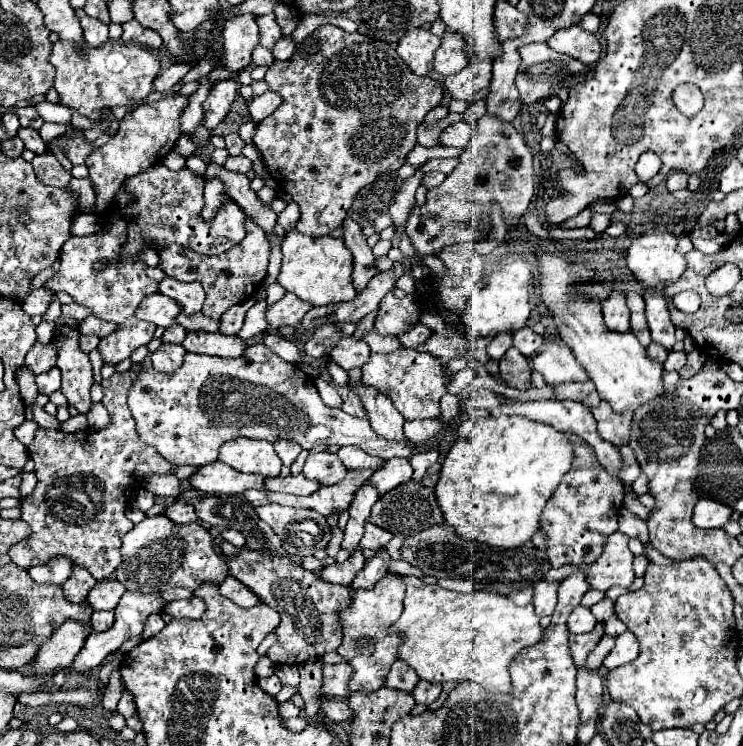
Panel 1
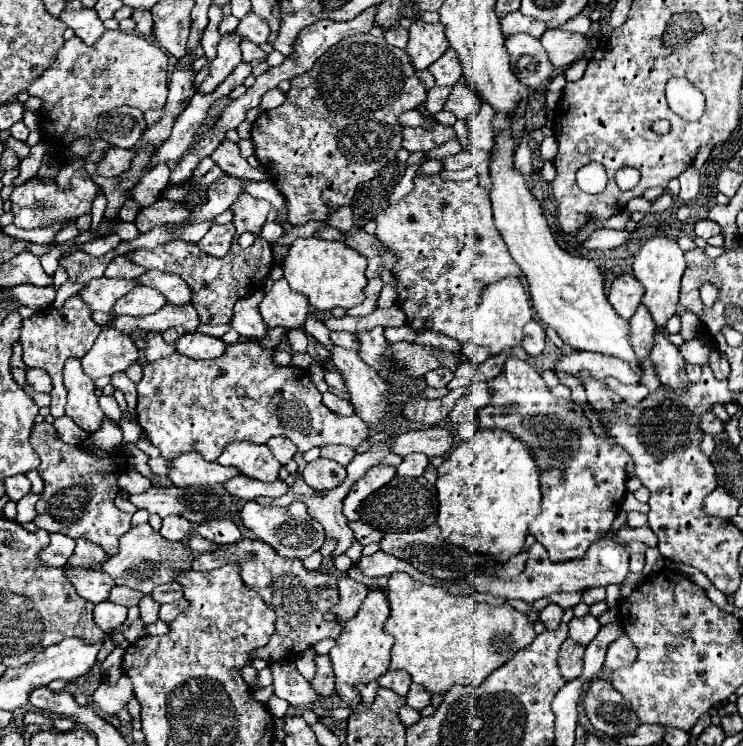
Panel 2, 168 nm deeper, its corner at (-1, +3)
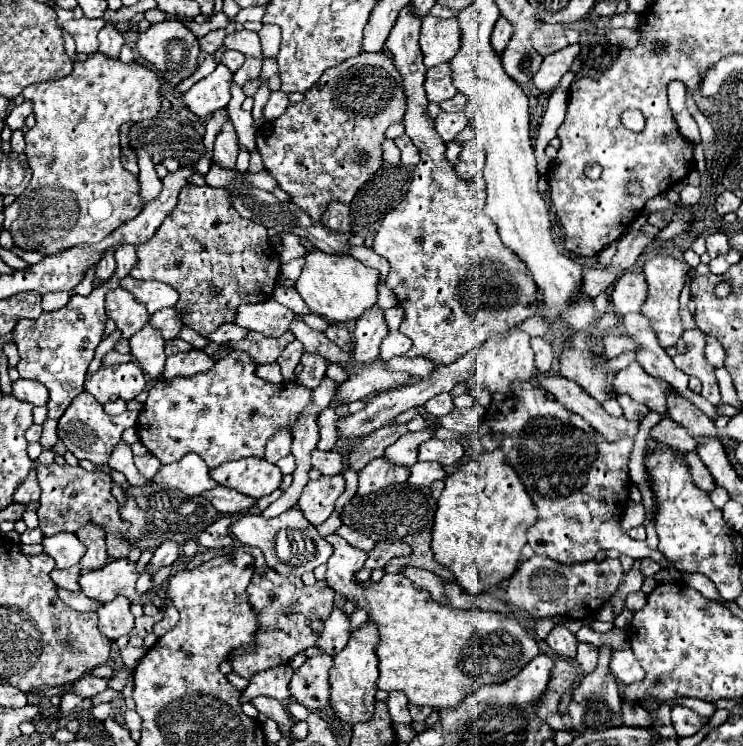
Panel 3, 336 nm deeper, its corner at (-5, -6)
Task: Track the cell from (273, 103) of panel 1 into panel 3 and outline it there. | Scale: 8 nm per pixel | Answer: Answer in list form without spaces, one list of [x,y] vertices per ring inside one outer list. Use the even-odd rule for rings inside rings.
[[[283,90],[271,92],[271,96],[269,96],[267,104],[265,104],[265,118],[267,118],[267,120],[279,118],[279,116],[285,112],[287,104],[289,104],[289,98],[287,98],[287,94],[285,94]]]

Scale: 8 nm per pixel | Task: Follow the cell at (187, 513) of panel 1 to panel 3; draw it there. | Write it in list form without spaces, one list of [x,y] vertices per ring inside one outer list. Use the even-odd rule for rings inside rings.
[[[163,542],[157,550],[155,550],[155,554],[153,554],[153,558],[149,560],[149,564],[151,566],[155,566],[155,568],[163,568],[163,566],[169,566],[169,564],[173,564],[175,560],[177,560],[177,556],[179,556],[179,546],[175,544],[175,542]]]

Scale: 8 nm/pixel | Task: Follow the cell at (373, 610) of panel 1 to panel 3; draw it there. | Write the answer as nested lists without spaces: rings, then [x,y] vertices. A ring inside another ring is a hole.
[[[363,624],[359,630],[351,634],[347,646],[335,656],[335,662],[329,672],[329,704],[333,712],[347,724],[367,722],[373,716],[377,678],[379,678],[379,660],[375,656],[375,646],[379,642],[379,632],[375,624]]]

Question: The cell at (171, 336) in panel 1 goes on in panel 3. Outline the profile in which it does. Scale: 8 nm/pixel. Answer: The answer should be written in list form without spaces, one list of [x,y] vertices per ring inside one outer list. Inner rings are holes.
[[[169,340],[167,344],[165,344],[165,354],[167,356],[173,356],[173,354],[177,354],[177,352],[185,352],[185,350],[191,350],[191,346],[187,344],[187,342],[183,342],[183,340]]]

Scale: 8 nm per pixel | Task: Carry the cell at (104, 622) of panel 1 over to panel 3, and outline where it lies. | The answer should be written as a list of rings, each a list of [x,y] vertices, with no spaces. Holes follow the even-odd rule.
[[[117,596],[115,600],[97,608],[99,614],[99,632],[109,640],[117,640],[123,634],[133,630],[133,614],[129,610],[129,600]]]

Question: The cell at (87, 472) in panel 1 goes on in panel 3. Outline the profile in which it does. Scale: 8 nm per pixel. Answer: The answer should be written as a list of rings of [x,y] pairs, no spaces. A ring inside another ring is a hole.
[[[37,466],[37,478],[41,486],[41,500],[39,500],[39,528],[43,530],[45,536],[53,536],[59,532],[77,532],[83,528],[87,522],[101,524],[107,530],[107,550],[111,558],[127,558],[129,554],[129,544],[123,538],[127,534],[127,528],[131,524],[123,524],[117,508],[119,504],[115,502],[111,494],[111,478],[105,472],[87,472],[79,466]]]

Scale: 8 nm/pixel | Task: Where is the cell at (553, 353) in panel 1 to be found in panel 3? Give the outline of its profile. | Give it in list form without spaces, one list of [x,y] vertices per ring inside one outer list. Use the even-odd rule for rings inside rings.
[[[633,362],[627,370],[617,372],[615,388],[619,394],[629,394],[633,400],[645,404],[649,410],[667,416],[667,388],[665,380],[649,376],[637,362]]]

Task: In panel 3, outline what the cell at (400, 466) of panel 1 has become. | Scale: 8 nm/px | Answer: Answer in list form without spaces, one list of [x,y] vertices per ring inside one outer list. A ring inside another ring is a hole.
[[[417,462],[411,466],[411,476],[409,484],[413,486],[431,486],[435,480],[445,480],[447,472],[443,470],[441,464],[435,462]]]

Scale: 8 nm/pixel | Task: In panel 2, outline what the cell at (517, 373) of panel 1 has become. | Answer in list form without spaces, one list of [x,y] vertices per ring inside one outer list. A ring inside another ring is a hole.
[[[509,357],[503,373],[489,387],[497,397],[481,409],[479,427],[511,431],[533,449],[541,469],[541,515],[529,525],[529,533],[547,549],[553,563],[579,559],[591,543],[609,533],[627,493],[625,465],[631,455],[623,447],[593,435],[583,409],[575,401],[555,399],[535,367],[519,357]]]

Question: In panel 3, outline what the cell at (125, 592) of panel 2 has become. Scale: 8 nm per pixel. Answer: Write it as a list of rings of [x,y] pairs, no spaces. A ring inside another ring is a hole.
[[[59,588],[59,596],[61,596],[61,600],[63,600],[67,606],[71,606],[71,608],[75,608],[75,610],[97,610],[97,608],[101,606],[101,602],[89,600],[89,598],[83,596],[81,592],[67,592],[67,590],[61,590],[61,588]]]

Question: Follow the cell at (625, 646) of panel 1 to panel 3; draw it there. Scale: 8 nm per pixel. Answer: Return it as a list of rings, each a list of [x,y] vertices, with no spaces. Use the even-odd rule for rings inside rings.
[[[629,648],[627,650],[617,650],[613,654],[611,672],[623,684],[635,684],[635,682],[643,680],[643,676],[645,676],[641,664],[635,660],[635,656],[633,656],[633,652]]]

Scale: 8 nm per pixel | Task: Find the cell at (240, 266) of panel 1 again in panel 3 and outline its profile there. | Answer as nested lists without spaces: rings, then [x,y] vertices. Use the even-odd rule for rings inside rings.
[[[183,186],[179,192],[177,208],[167,216],[167,220],[159,226],[147,244],[137,246],[137,256],[139,264],[131,270],[131,276],[139,280],[165,282],[175,288],[179,292],[175,310],[179,312],[183,324],[201,336],[209,336],[221,324],[233,322],[239,304],[253,304],[271,298],[281,272],[281,260],[267,236],[267,228],[241,218],[231,206],[227,190],[211,186]],[[213,286],[221,288],[219,296],[211,296]]]

